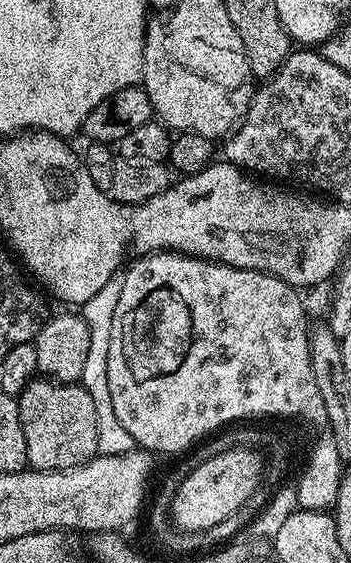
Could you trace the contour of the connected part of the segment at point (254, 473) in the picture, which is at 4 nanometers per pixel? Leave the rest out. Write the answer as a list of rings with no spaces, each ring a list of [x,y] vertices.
[[[233,449],[209,456],[183,481],[179,497],[175,497],[173,511],[175,517],[179,517],[179,526],[187,529],[208,529],[221,523],[225,515],[233,515],[233,511],[241,507],[241,503],[259,485],[263,467],[264,460],[254,449]]]

